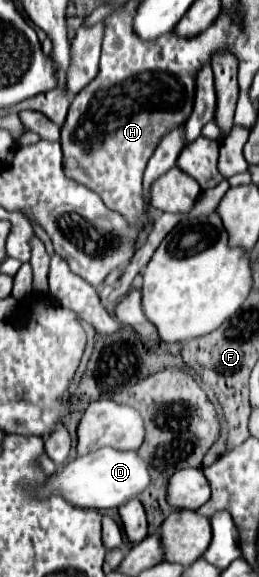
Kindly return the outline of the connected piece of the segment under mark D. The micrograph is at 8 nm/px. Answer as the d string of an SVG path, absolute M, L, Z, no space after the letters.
M105 447L101 451L89 453L85 457L77 457L71 461L63 471L59 471L55 477L47 479L47 485L37 491L37 495L45 497L53 491L57 491L65 501L83 507L83 509L111 509L121 507L129 499L137 497L141 491L145 491L151 485L149 465L137 451L119 451L113 447Z

